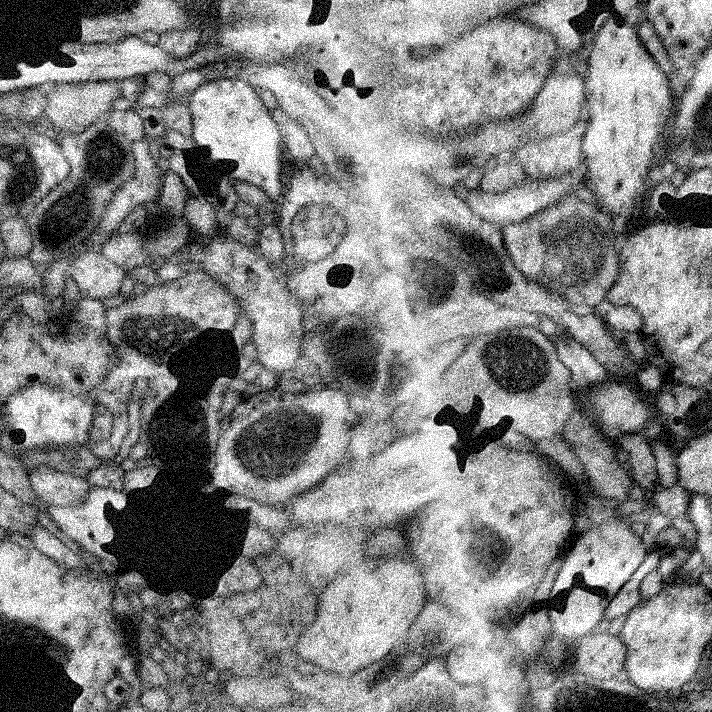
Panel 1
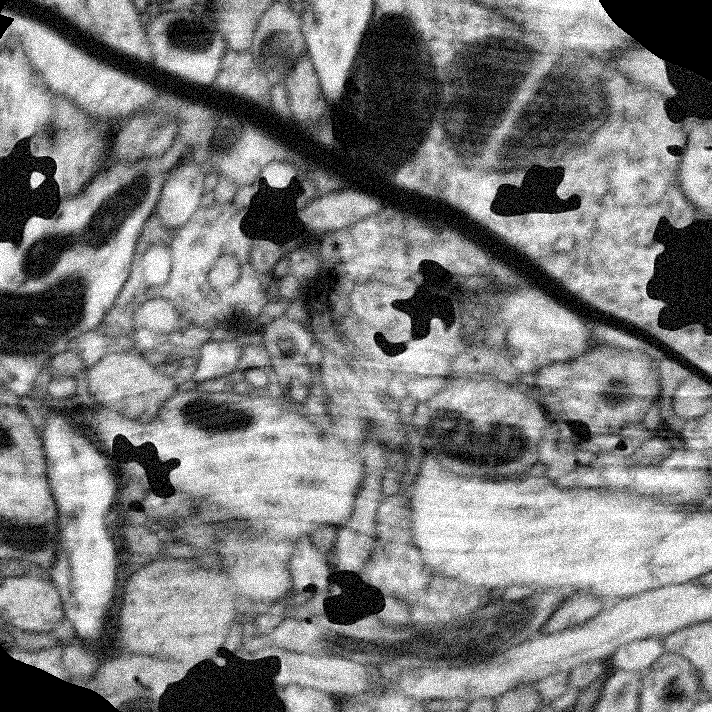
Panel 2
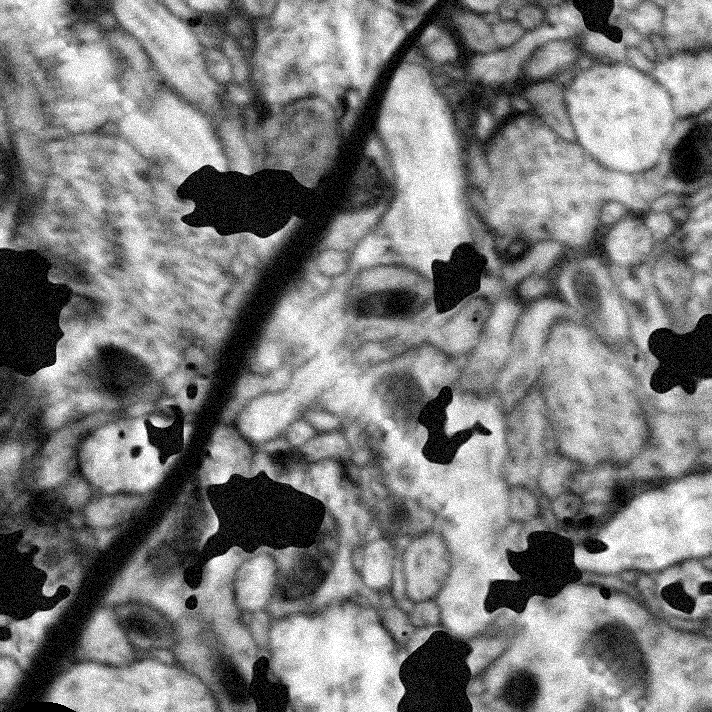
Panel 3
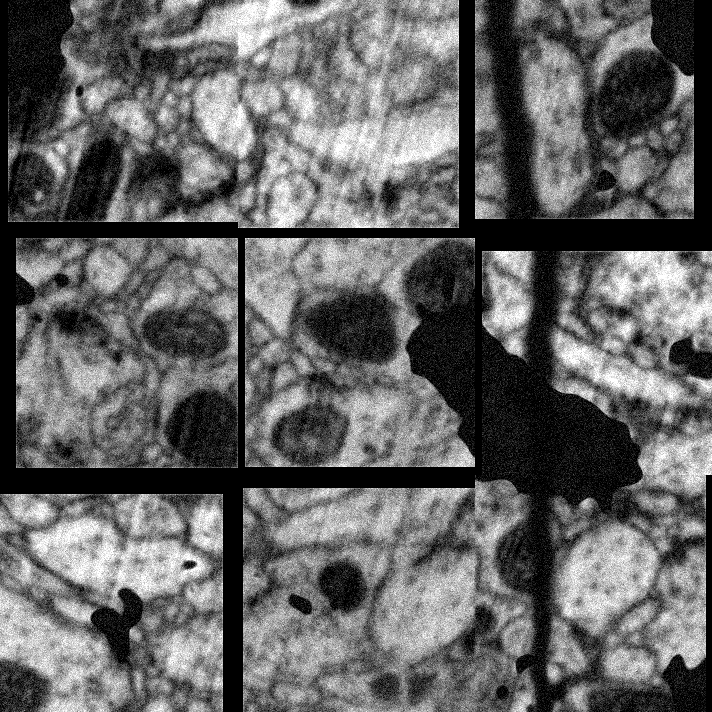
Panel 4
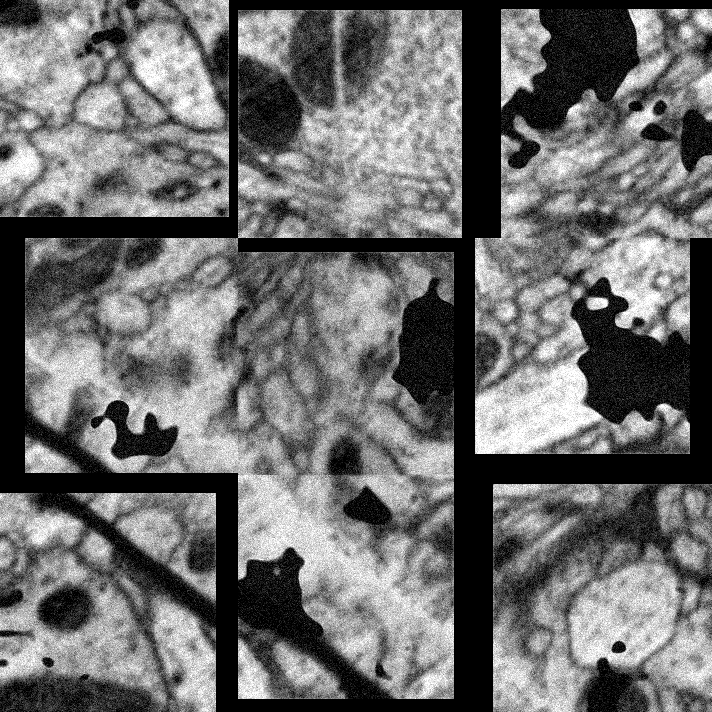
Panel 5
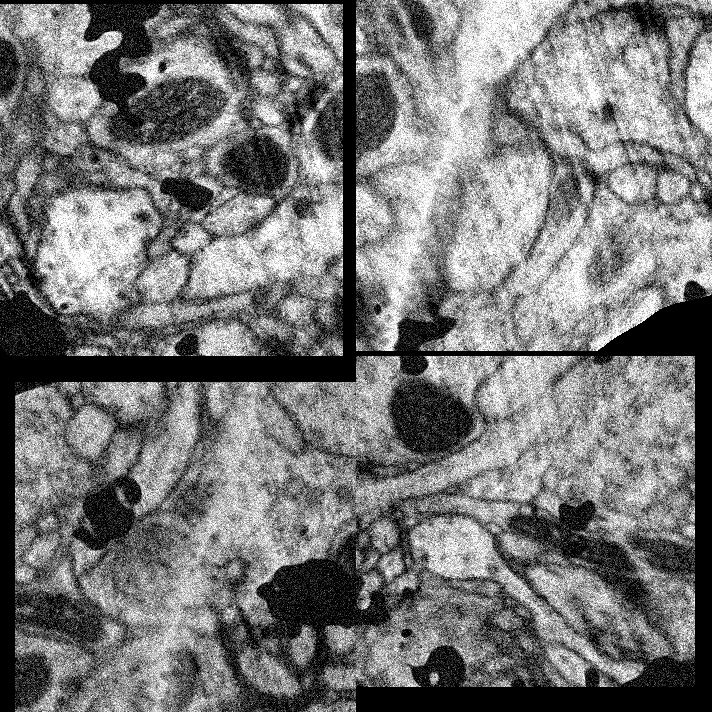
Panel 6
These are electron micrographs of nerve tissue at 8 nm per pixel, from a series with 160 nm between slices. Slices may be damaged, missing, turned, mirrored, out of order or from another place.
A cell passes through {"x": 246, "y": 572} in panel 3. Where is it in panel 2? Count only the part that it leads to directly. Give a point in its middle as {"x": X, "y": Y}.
{"x": 180, "y": 195}

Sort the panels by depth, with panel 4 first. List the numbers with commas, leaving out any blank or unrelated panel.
4, 1, 6, 3, 5, 2

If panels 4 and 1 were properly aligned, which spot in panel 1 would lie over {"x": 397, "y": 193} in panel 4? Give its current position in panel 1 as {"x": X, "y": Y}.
{"x": 403, "y": 203}

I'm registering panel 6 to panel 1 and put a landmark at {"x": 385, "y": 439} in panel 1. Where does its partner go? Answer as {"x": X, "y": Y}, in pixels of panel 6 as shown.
{"x": 436, "y": 63}

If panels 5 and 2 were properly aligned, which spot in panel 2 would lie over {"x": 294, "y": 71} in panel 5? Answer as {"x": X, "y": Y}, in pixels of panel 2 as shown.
{"x": 457, "y": 84}

